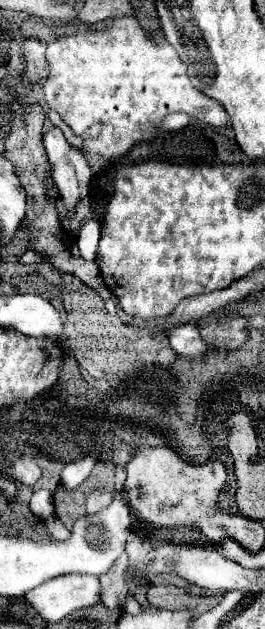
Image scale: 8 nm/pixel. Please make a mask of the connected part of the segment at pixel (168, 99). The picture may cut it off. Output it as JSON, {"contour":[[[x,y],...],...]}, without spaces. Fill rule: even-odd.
{"contour":[[[135,16],[115,18],[111,28],[103,32],[83,32],[59,38],[47,46],[47,60],[51,68],[51,74],[45,80],[43,88],[47,106],[61,116],[61,120],[75,132],[75,136],[83,136],[95,122],[101,122],[103,126],[99,136],[83,138],[81,150],[85,154],[97,152],[111,160],[119,160],[131,150],[133,144],[137,144],[145,136],[145,132],[153,124],[157,124],[163,116],[169,116],[173,112],[185,112],[191,118],[203,120],[215,128],[229,126],[231,118],[227,116],[223,104],[205,96],[191,84],[187,76],[187,66],[181,62],[175,48],[171,48],[163,30],[157,30],[151,38]]]}

